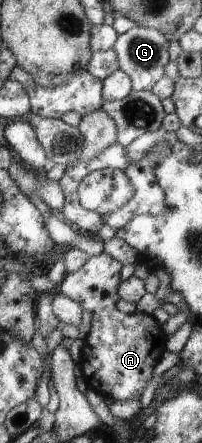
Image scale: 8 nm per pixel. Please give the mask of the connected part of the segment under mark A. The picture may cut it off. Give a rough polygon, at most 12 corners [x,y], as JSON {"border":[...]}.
{"border":[[106,252],[58,291],[92,311],[87,387],[141,399],[166,351],[154,316],[116,308],[122,262]]}

